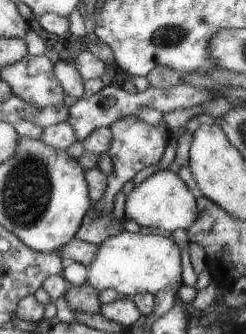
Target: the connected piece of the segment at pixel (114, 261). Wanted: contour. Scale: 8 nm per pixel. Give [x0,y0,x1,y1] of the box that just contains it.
[86,230,184,298]

